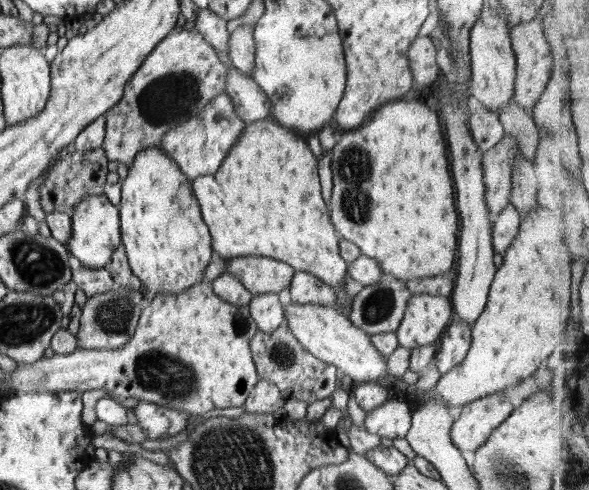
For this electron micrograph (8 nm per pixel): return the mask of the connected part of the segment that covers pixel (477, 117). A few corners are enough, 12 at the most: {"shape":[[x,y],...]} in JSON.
{"shape":[[481,105],[469,127],[481,153],[505,134],[497,113]]}

